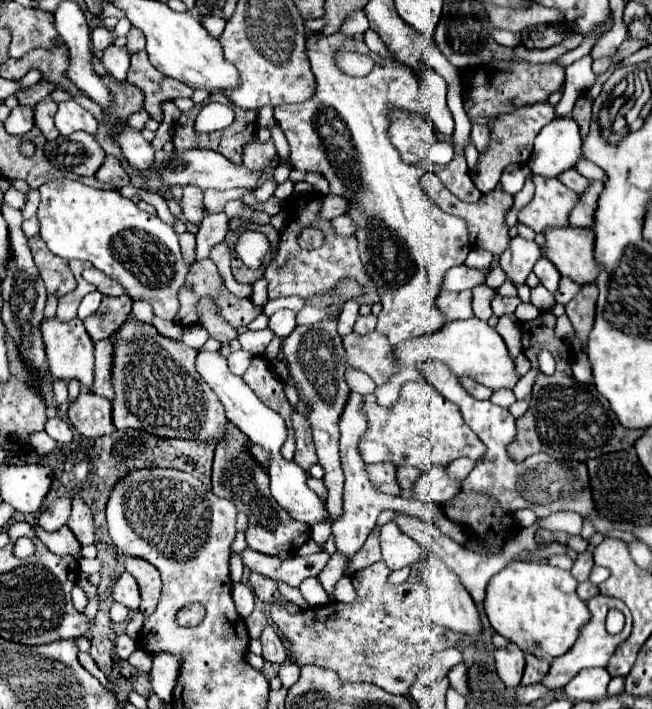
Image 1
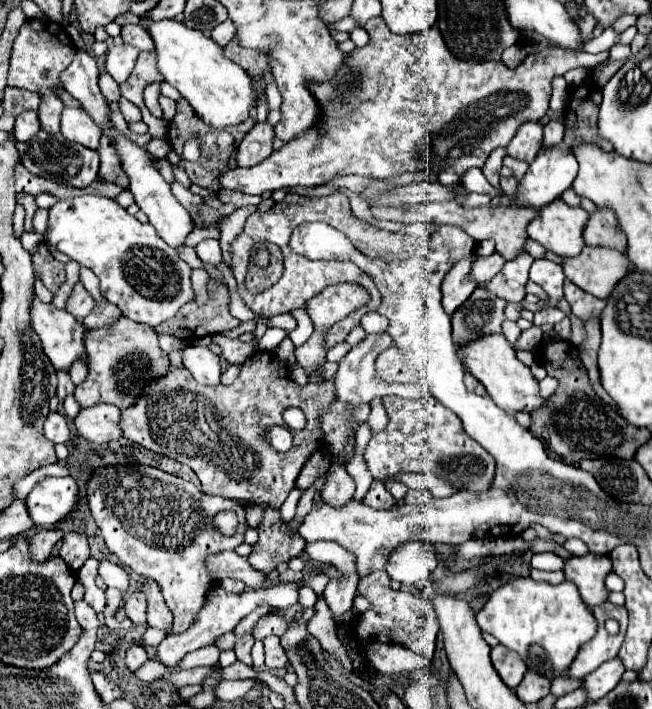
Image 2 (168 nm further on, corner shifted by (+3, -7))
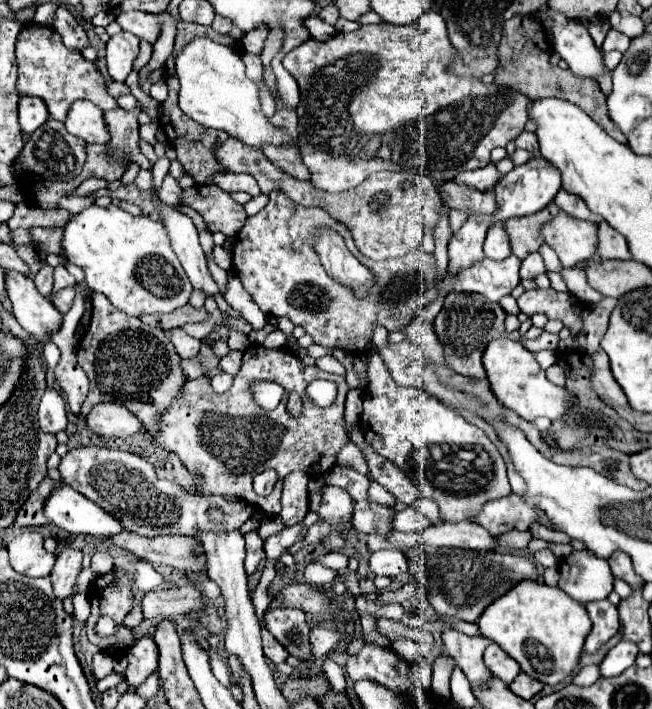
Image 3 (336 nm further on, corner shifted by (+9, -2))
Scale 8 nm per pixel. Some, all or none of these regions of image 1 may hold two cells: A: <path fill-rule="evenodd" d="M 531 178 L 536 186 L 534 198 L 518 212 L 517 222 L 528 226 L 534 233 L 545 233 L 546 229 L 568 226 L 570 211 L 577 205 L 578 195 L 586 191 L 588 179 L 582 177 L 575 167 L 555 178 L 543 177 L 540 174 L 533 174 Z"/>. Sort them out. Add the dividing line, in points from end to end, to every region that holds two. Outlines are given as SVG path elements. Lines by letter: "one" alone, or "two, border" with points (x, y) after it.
A: two, border (557, 179), (568, 187), (579, 194)

